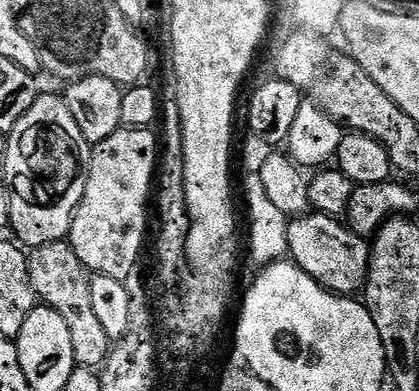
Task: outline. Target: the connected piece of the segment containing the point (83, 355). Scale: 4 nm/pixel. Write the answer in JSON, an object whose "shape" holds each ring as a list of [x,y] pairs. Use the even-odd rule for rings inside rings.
{"shape":[[[66,241],[33,248],[29,252],[26,264],[37,302],[56,309],[56,313],[60,313],[60,318],[68,324],[75,364],[91,369],[101,368],[109,357],[112,340],[102,328],[100,320],[96,318],[96,312],[92,306],[91,272],[86,270],[80,257],[76,257],[76,253]]]}

